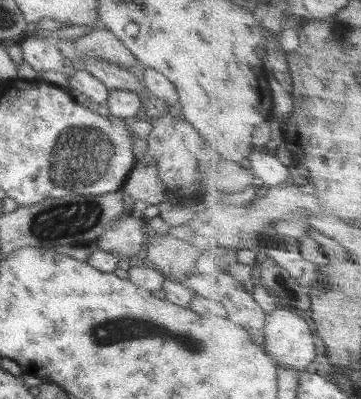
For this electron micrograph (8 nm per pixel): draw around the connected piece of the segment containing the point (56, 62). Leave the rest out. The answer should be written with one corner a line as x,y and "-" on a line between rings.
29,36
20,45
24,62
30,64
39,74
55,70
66,76
72,76
76,72
72,61
60,52
55,41

